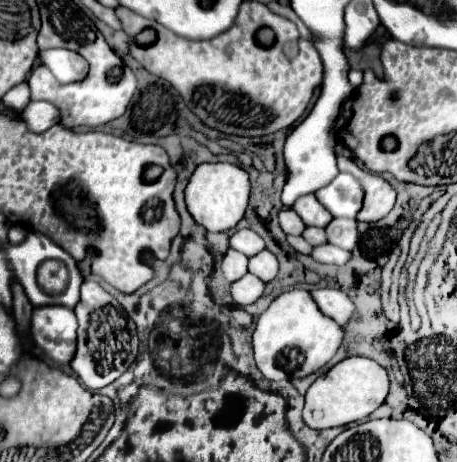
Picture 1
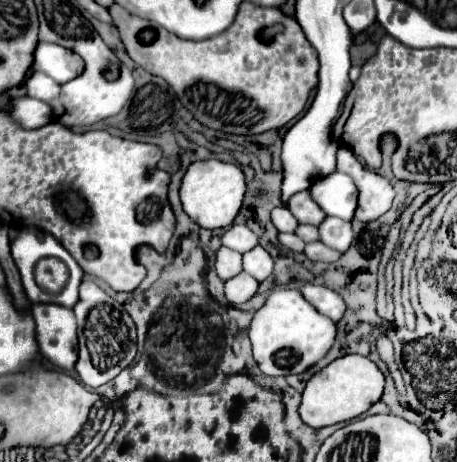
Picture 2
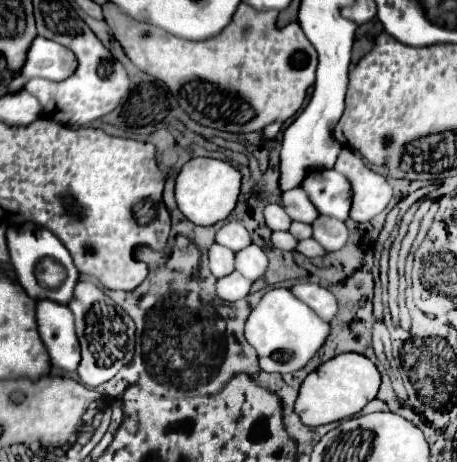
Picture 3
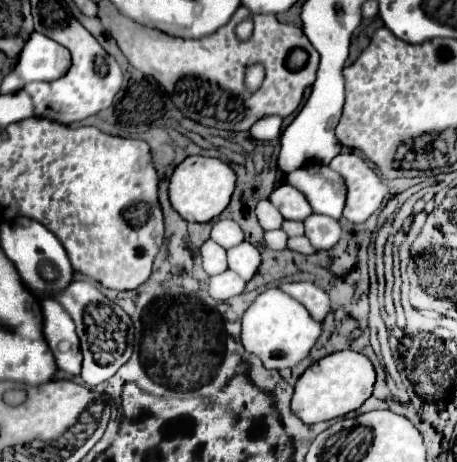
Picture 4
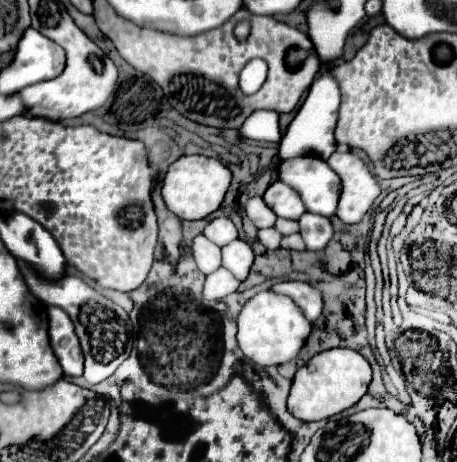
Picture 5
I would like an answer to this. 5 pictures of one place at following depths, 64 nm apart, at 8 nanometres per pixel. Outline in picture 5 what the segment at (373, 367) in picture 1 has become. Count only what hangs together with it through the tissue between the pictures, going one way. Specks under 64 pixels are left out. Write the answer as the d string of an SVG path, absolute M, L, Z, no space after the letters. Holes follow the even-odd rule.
M332 348L320 352L296 372L288 398L288 412L292 412L292 416L296 416L302 422L326 420L354 406L368 392L370 382L372 368L360 352L348 348Z

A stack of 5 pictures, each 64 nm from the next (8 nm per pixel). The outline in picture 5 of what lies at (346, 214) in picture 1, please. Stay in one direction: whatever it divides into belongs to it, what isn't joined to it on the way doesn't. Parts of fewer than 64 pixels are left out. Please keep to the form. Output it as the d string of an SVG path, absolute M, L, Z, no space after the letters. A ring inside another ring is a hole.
M302 156L280 164L280 180L294 188L308 212L320 216L334 216L340 198L340 176L320 158Z

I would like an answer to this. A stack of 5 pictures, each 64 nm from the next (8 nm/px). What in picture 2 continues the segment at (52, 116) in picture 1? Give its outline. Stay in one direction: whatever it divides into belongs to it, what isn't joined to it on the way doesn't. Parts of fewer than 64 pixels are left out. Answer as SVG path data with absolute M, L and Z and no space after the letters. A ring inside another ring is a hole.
M30 96L12 100L8 114L20 126L24 126L28 130L36 130L36 128L42 128L44 124L52 122L52 108L48 108L48 104L44 104L36 98L30 98Z

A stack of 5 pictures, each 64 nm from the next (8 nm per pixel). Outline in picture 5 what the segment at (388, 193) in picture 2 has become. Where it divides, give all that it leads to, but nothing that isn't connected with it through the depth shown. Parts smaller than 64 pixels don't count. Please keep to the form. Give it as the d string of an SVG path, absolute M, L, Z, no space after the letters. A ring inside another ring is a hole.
M334 152L328 158L328 166L342 178L344 186L338 204L338 218L346 224L360 222L380 196L380 184L356 154Z

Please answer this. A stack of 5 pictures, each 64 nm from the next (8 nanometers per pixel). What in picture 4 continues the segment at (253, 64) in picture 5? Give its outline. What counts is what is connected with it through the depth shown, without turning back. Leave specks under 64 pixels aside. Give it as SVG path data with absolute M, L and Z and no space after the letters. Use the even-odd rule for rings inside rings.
M250 66L248 68L248 74L246 74L246 86L250 90L256 90L260 84L262 84L262 78L264 78L264 68L262 66Z

